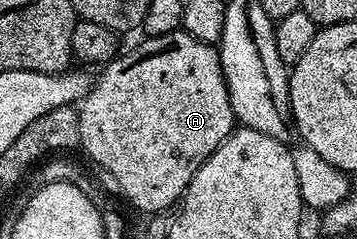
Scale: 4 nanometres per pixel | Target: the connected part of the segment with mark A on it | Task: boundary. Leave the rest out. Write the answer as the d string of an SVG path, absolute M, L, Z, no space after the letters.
M182 29L167 36L142 39L134 50L118 53L113 61L104 63L102 74L81 99L77 115L80 149L117 181L118 188L135 209L146 210L146 215L152 216L180 203L195 172L199 172L211 152L233 133L235 119L216 45L195 40L195 36Z

